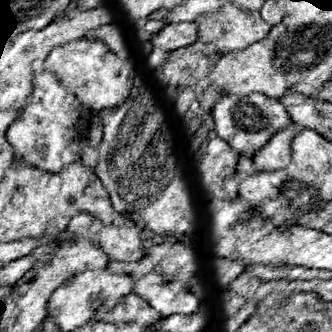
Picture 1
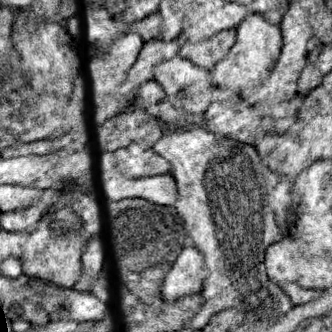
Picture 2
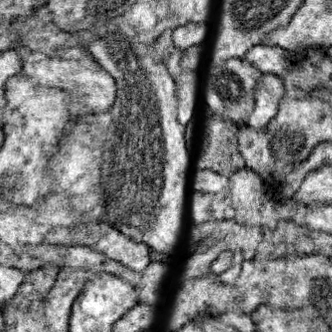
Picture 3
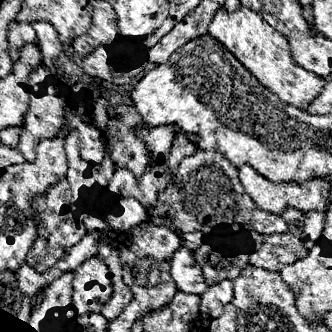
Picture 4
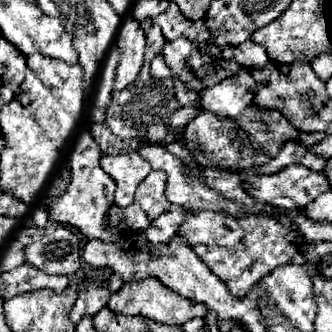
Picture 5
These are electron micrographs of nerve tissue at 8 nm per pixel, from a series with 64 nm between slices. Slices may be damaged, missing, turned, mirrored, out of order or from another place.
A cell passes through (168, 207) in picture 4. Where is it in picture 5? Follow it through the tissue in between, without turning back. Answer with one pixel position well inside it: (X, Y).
(140, 109)

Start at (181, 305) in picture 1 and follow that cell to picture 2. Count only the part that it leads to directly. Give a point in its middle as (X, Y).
(182, 84)

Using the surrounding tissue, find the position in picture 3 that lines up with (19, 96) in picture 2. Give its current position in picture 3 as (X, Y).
(328, 301)

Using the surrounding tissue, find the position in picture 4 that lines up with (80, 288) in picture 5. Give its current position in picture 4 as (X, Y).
(69, 60)

